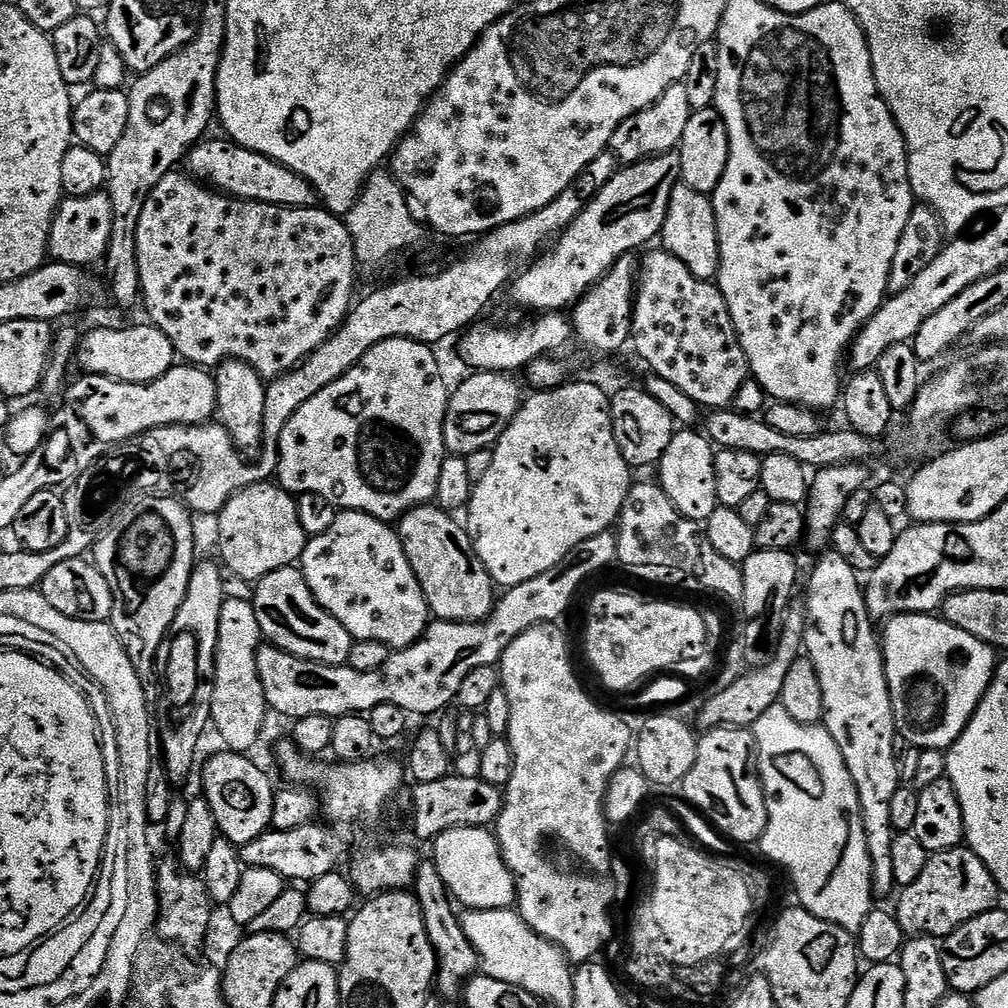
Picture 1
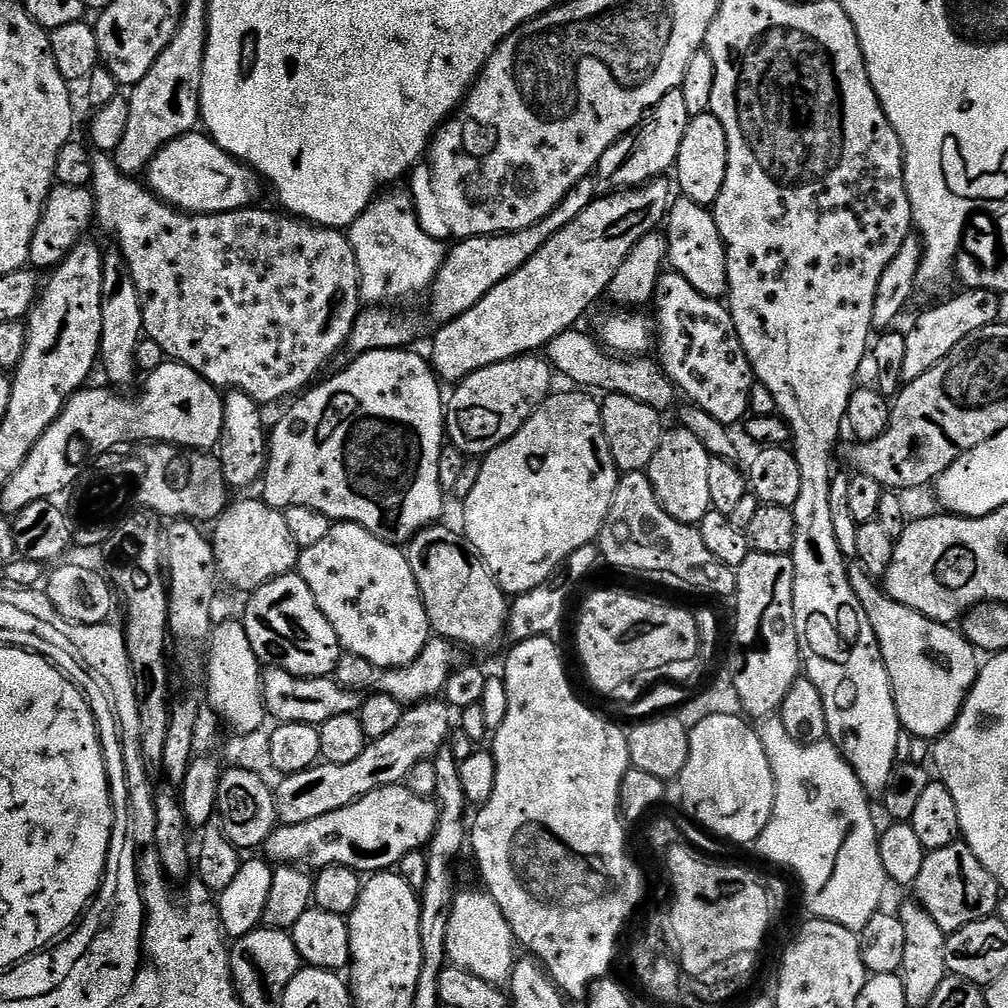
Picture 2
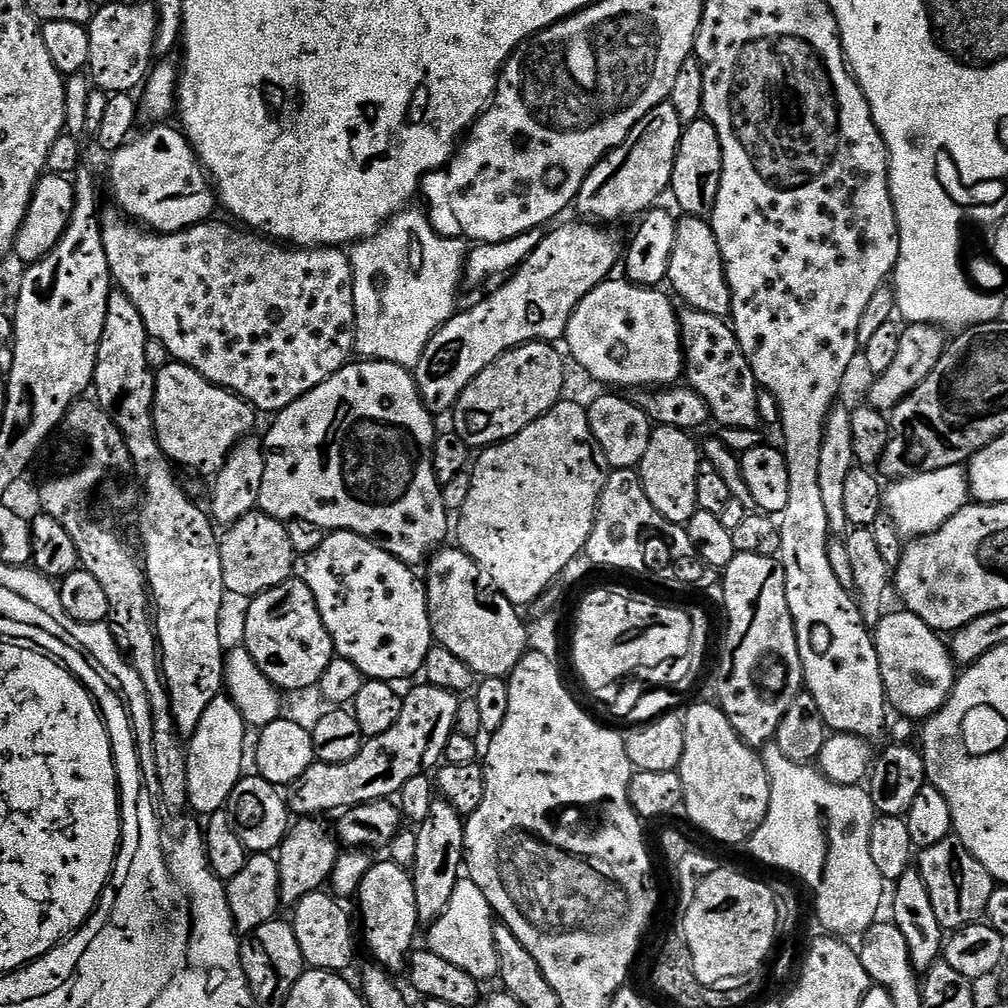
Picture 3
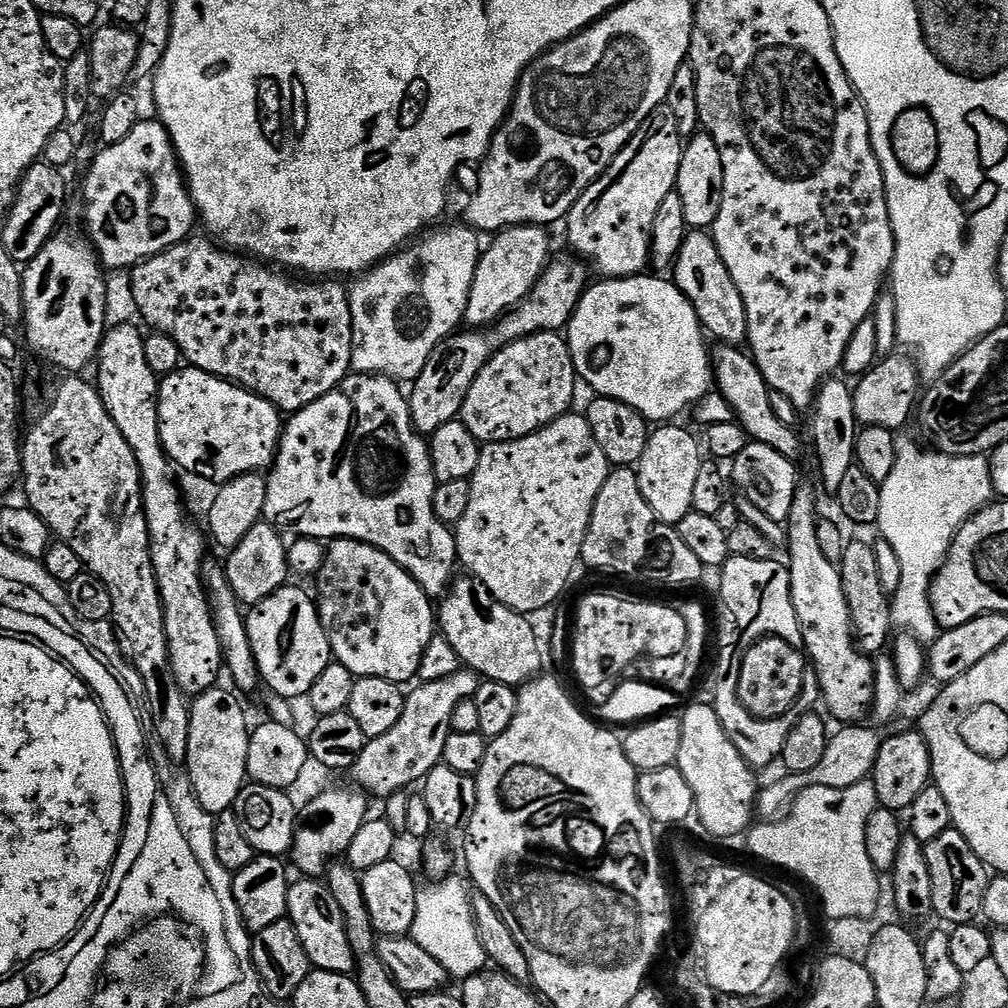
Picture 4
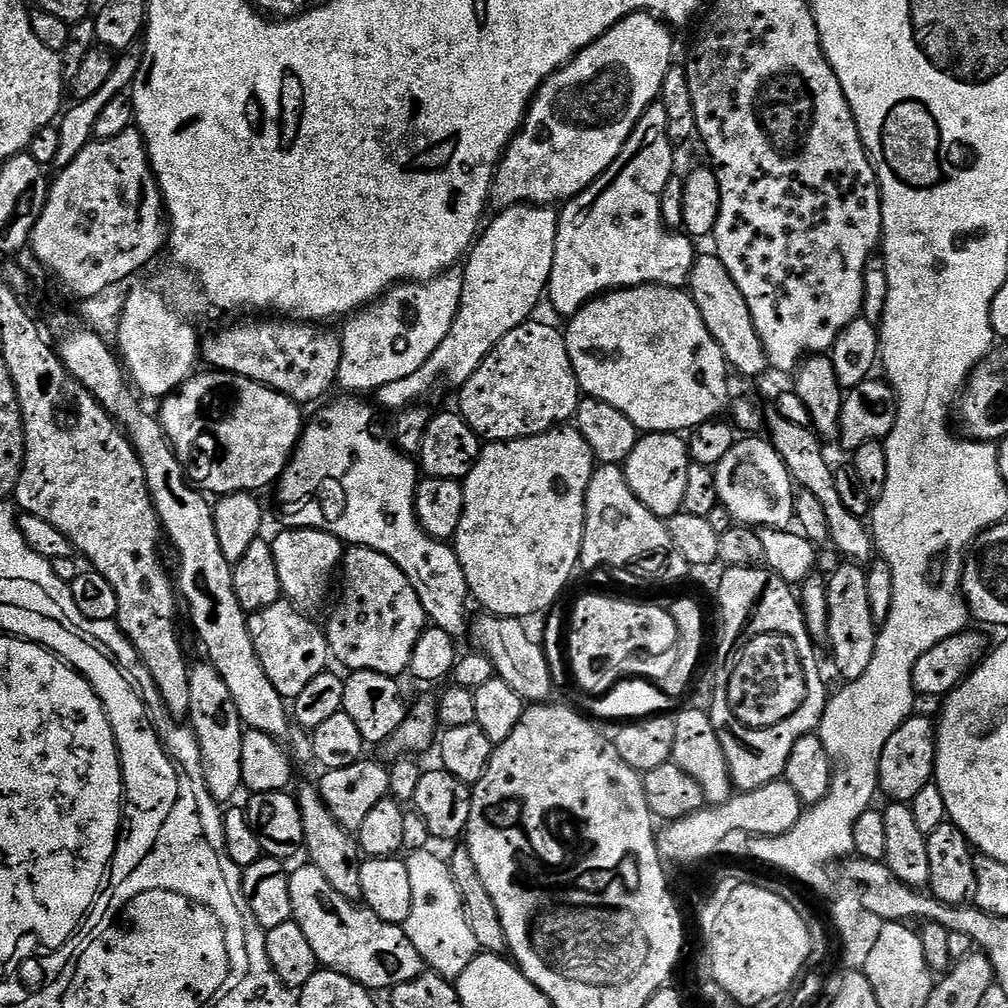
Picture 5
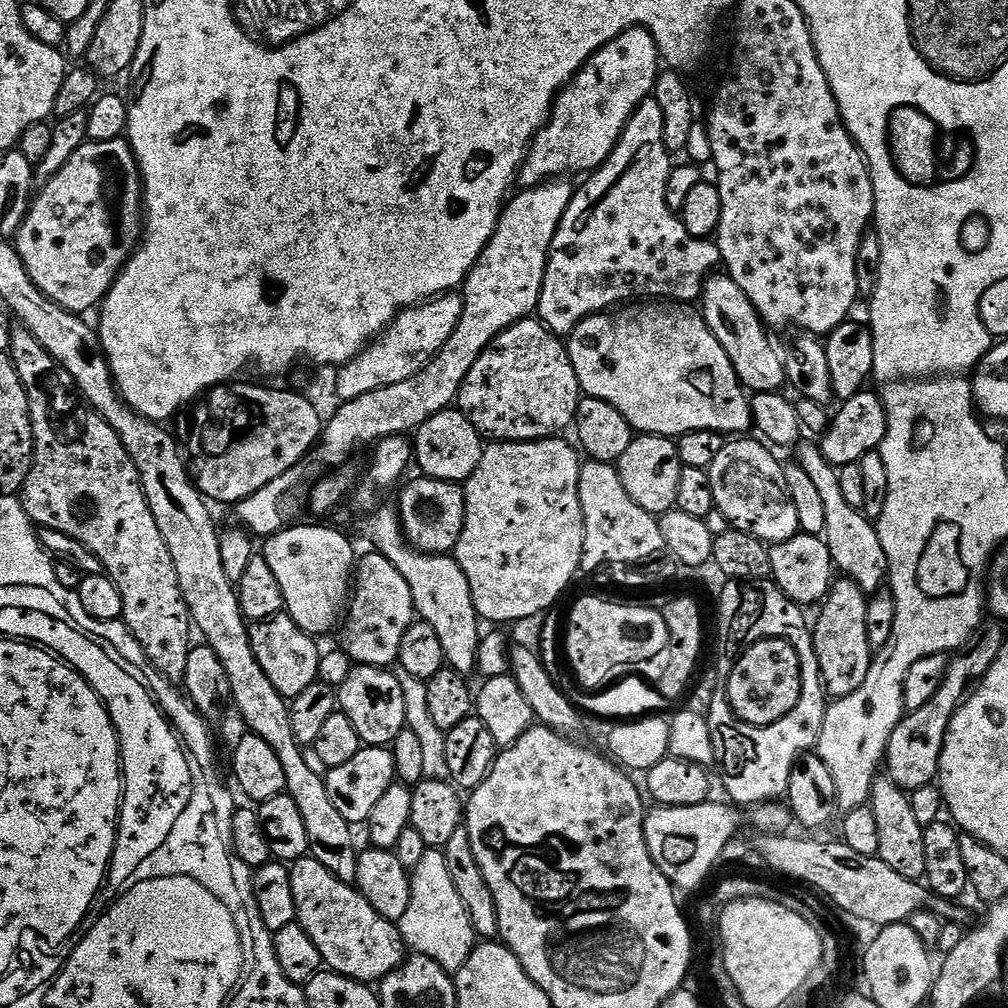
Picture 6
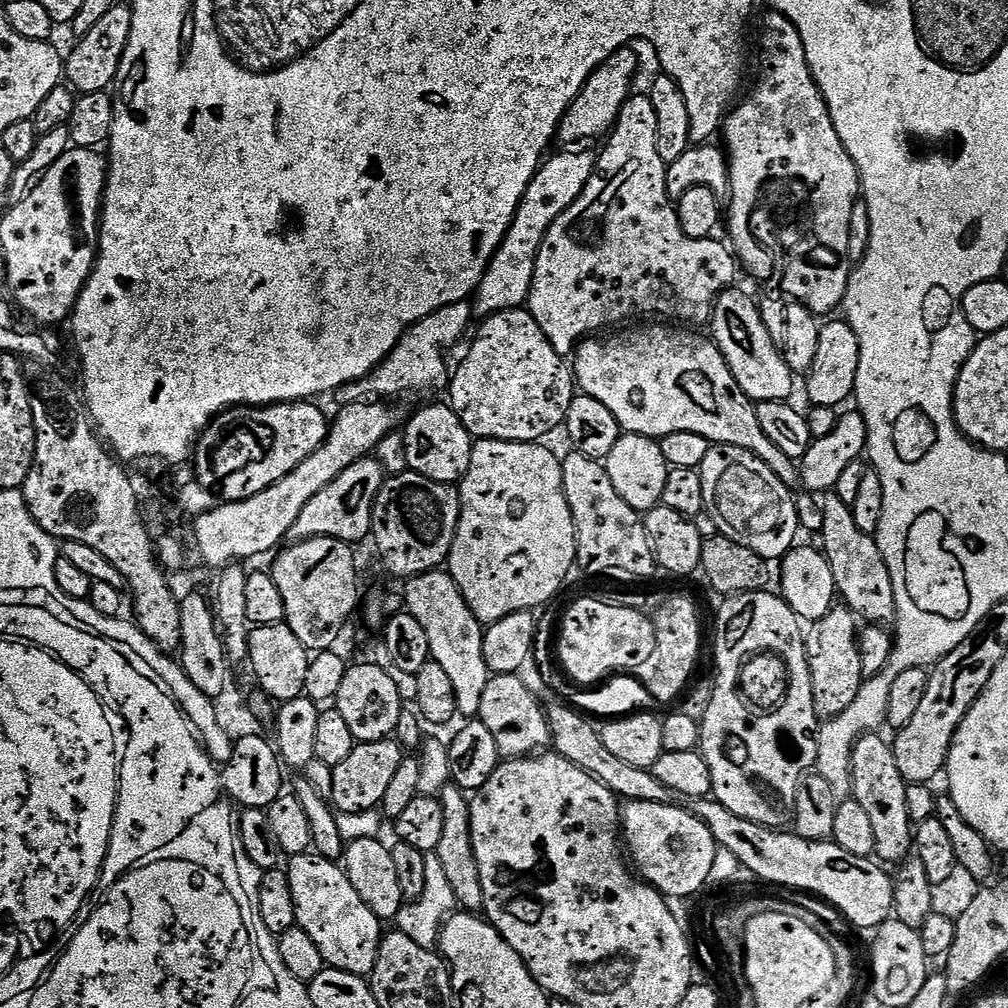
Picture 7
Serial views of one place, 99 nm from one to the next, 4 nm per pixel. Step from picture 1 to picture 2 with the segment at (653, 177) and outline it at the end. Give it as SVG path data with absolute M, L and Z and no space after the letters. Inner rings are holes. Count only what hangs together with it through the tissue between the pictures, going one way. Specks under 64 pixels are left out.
M667 179L650 180L647 184L641 184L639 188L629 188L611 194L601 195L592 201L582 214L570 226L558 230L526 266L522 266L510 278L498 282L482 302L478 302L466 314L447 321L444 328L432 340L432 356L430 363L439 379L447 382L459 382L464 380L471 372L482 370L491 364L497 364L503 360L511 360L514 356L535 353L543 349L556 336L575 329L576 324L588 312L588 307L599 296L607 293L614 274L622 266L622 262L638 246L638 242L646 234L657 231L665 219L670 207L670 195L668 196Z

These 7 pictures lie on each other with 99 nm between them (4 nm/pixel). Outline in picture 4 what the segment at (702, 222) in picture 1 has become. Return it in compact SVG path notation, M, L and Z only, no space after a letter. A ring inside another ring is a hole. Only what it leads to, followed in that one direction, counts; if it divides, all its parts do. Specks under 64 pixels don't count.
M692 230L685 235L682 250L676 256L675 272L674 283L694 306L707 335L724 346L743 345L748 338L746 306L742 294L738 294L738 286L734 286L734 278L730 278L730 270L726 270L726 262L722 262L722 254L718 254L715 240L707 231Z

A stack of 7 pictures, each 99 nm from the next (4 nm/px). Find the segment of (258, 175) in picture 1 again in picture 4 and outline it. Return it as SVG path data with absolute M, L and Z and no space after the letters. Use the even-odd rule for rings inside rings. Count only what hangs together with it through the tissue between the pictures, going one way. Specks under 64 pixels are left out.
M144 118L137 119L134 130L130 130L130 134L126 134L126 138L122 138L122 142L117 144L110 144L101 147L99 151L93 155L91 163L87 165L86 171L88 173L84 176L84 185L80 188L80 196L84 199L84 228L87 239L90 241L92 247L95 249L96 255L99 257L99 263L105 269L110 270L128 270L140 263L141 260L149 260L151 256L156 256L160 252L167 252L175 249L177 244L189 239L193 235L192 223L195 225L198 220L198 213L194 205L192 205L192 198L188 194L188 186L184 178L183 171L180 167L179 161L176 159L176 152L172 146L172 140L168 137L168 132L164 129L164 125L160 123L159 119L151 118L152 120L144 120Z

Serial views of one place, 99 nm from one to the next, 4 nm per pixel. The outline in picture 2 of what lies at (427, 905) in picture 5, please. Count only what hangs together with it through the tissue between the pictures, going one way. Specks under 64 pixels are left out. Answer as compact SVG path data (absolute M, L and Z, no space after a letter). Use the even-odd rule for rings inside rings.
M487 891L455 893L449 928L446 930L445 950L447 959L453 965L478 978L487 984L507 985L512 977L512 967L518 959L518 941L510 930L498 902L488 895Z

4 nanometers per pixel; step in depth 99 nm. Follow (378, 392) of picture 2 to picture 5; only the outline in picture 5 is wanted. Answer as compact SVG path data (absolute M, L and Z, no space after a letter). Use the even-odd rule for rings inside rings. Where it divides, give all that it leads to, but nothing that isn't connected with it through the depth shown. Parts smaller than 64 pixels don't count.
M364 398L336 400L320 412L317 420L309 419L300 436L300 443L284 469L275 489L280 503L280 520L285 529L316 528L334 535L348 546L373 548L390 558L410 578L424 607L425 617L446 634L460 638L466 632L464 615L470 605L468 583L456 557L455 547L445 541L433 540L422 530L416 517L416 485L418 464L411 455L394 447L393 441L380 433L376 425L377 409Z

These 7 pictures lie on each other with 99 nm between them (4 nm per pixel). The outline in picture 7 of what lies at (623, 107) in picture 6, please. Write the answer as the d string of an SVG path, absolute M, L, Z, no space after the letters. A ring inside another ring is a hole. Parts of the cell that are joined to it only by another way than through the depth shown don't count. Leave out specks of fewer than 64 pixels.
M631 47L620 48L601 68L596 69L560 124L558 136L564 144L592 142L595 136L607 137L616 127L622 106L634 92L632 79L636 76L636 56L632 51Z

